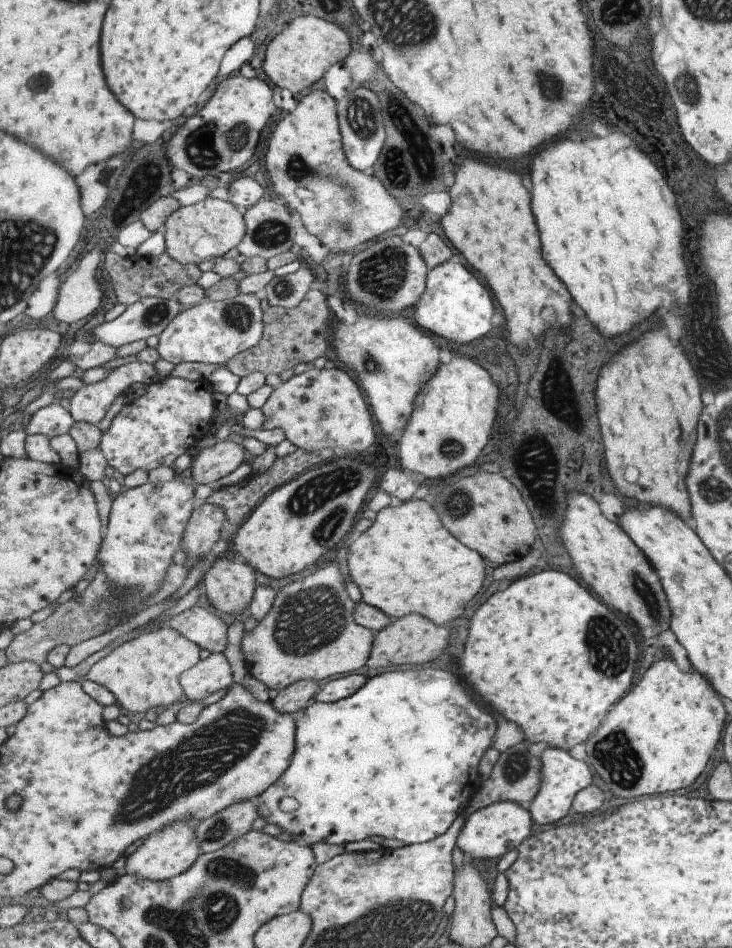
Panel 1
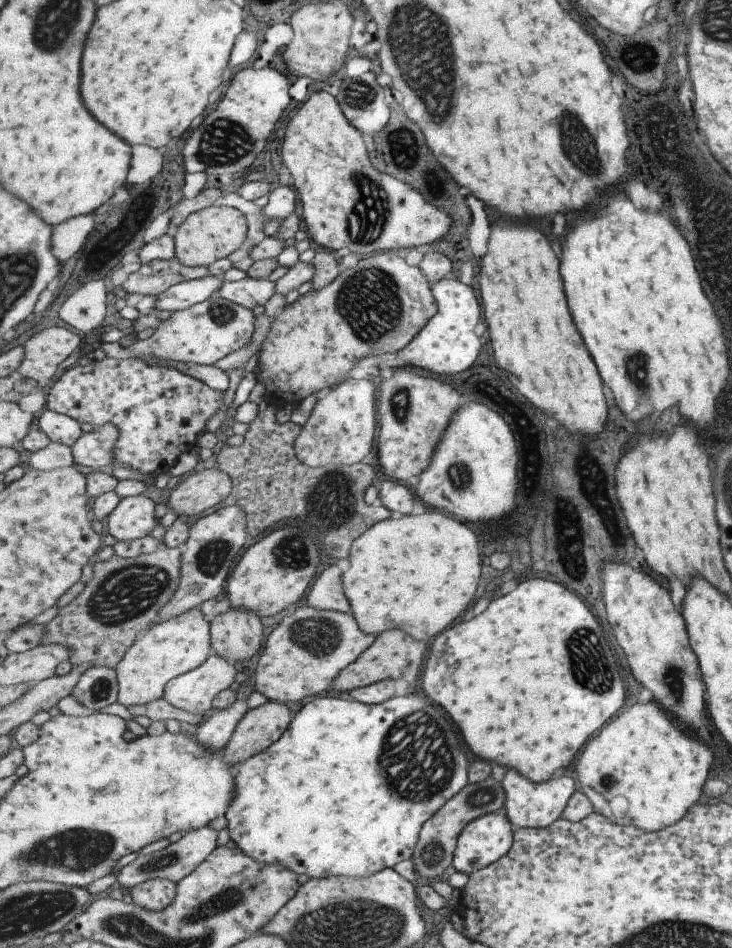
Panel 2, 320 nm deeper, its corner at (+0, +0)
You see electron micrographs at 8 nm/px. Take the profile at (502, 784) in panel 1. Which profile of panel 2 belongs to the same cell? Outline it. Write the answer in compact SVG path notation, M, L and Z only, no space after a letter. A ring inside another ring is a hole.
M488 778L480 783L471 784L465 787L455 798L452 798L432 820L428 820L421 829L420 842L411 858L413 868L430 881L443 876L443 872L448 871L449 866L453 866L458 847L458 840L464 832L464 828L470 822L479 817L505 812L506 792L502 782L495 782L493 778Z

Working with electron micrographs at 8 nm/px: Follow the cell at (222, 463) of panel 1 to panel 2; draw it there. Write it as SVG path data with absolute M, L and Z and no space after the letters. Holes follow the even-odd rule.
M215 468L196 472L177 484L166 504L179 517L202 517L232 494L233 481L228 473Z

